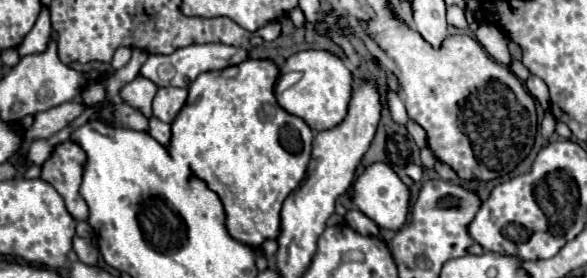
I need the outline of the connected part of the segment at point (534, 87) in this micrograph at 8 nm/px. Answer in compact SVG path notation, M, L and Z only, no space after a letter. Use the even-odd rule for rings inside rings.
M530 76L526 80L526 88L540 102L542 108L548 108L548 86L538 76Z

